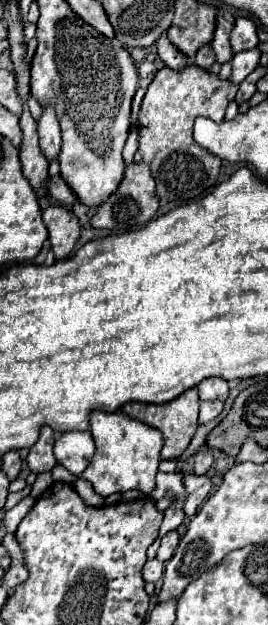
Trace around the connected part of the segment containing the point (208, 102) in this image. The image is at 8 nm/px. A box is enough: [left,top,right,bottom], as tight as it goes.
[134,64,236,200]

